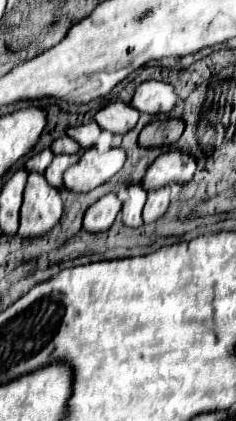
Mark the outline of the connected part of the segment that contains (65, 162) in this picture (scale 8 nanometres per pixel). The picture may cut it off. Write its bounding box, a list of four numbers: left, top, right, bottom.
[44,156,74,196]

